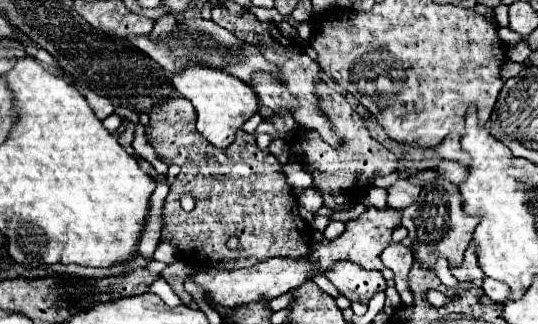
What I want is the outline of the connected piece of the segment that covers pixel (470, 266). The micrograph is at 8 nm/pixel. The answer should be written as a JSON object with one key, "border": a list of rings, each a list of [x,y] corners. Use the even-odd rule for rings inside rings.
{"border":[[[470,244],[468,249],[466,249],[462,265],[450,265],[450,273],[452,273],[458,281],[474,281],[474,279],[484,279],[484,273],[482,269],[480,269],[480,263],[478,263],[476,247],[474,247],[473,244]]]}

